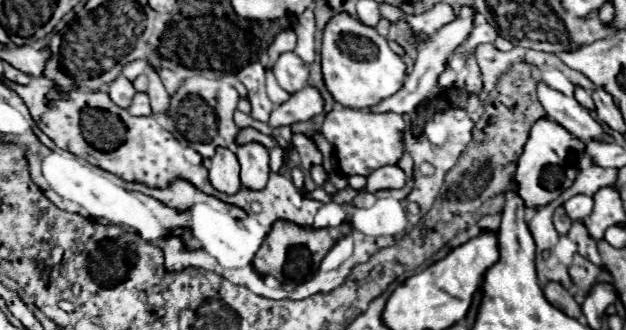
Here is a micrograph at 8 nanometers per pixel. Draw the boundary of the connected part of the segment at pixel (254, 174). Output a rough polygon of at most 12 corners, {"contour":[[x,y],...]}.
{"contour":[[260,143],[238,147],[242,187],[266,187],[268,149]]}

